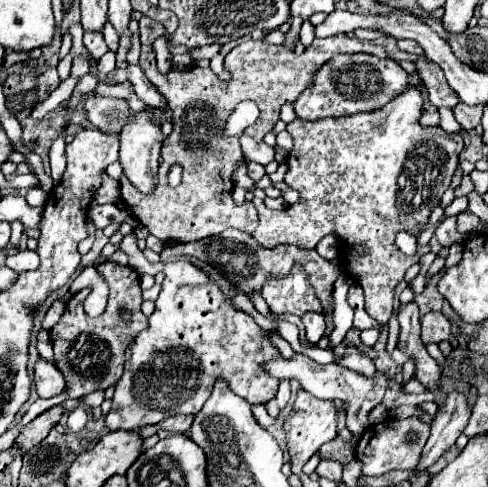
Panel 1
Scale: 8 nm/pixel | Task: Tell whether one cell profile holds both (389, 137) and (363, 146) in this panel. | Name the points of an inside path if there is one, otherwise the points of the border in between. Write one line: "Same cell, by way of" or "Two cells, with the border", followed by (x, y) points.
Same cell, by way of (376, 146)

